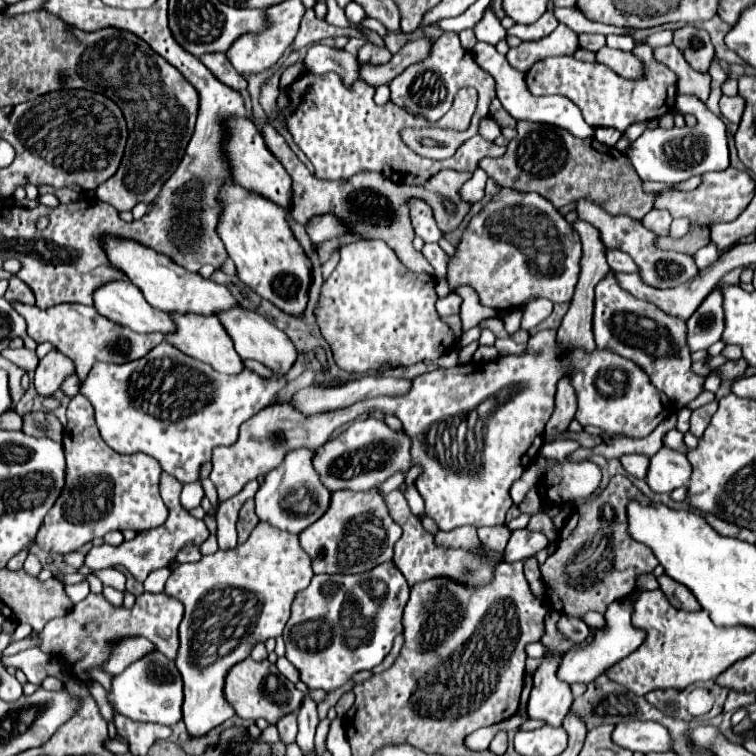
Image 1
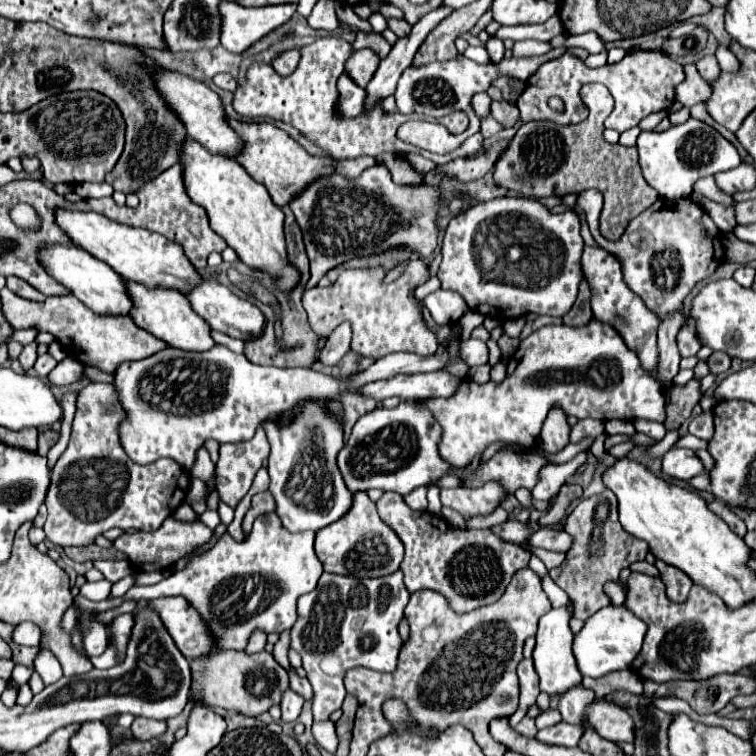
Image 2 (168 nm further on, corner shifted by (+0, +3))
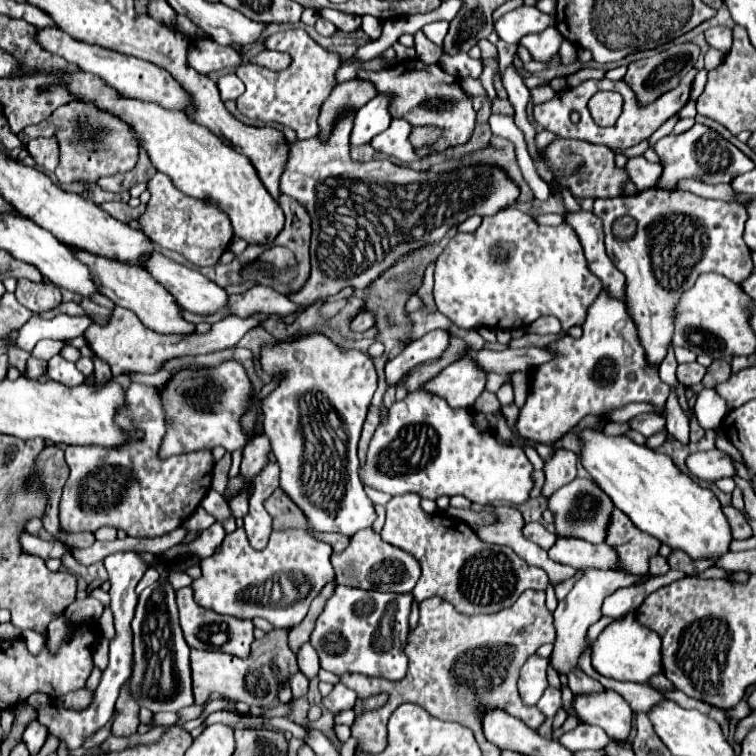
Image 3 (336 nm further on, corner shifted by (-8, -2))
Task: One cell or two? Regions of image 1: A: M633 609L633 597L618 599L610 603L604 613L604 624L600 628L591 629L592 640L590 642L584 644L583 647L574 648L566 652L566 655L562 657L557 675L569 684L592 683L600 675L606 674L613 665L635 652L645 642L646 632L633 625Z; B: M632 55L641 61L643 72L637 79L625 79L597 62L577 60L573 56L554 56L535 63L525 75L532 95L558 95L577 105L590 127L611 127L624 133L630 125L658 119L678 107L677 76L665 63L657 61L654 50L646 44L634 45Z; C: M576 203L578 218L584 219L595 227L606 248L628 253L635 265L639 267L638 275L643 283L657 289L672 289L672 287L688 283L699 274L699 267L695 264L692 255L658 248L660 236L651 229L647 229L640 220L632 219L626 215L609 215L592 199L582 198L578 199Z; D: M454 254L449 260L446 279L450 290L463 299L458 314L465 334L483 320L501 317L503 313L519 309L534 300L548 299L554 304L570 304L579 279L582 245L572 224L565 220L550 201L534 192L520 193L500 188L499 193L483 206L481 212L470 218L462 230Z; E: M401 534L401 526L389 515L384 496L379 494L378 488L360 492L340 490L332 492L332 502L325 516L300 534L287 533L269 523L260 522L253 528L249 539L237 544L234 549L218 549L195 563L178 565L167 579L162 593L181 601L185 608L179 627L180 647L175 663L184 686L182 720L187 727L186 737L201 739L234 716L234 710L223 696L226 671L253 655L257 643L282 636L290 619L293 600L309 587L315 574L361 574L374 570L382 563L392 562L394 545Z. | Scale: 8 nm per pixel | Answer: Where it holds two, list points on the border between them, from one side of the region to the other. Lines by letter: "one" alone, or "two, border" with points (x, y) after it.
A: one
B: one
C: one
D: two, border (456, 291), (460, 286), (468, 285), (482, 305), (496, 309), (501, 314)
E: two, border (299, 534), (299, 544), (311, 558), (311, 567), (316, 573)

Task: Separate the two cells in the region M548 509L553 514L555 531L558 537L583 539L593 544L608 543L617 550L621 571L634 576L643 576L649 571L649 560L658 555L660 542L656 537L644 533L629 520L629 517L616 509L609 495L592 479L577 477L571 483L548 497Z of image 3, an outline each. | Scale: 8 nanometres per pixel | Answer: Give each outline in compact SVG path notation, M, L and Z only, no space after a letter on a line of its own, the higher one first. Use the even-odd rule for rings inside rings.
M577 477L548 497L548 509L553 514L558 537L583 539L593 544L606 543L615 505L609 495L592 479Z
M616 508L606 532L606 543L617 550L621 571L634 576L648 573L649 560L658 555L662 545L656 537L635 527L629 517Z

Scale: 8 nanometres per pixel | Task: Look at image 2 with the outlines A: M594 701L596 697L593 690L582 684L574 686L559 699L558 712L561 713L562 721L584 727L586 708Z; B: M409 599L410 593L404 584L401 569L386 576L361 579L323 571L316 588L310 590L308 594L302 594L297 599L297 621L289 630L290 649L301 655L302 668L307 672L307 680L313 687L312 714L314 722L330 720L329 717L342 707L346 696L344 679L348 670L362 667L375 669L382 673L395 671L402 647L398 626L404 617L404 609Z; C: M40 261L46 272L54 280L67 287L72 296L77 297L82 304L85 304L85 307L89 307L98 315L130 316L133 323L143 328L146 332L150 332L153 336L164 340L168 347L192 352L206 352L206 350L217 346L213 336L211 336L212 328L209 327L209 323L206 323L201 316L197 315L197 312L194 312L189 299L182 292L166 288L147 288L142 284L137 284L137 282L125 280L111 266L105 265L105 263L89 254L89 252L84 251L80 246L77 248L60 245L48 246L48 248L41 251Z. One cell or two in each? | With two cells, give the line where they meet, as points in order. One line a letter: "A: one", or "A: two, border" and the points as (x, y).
A: one
B: one
C: two, border (128, 281), (126, 283), (128, 296), (133, 305), (129, 312), (130, 315)

